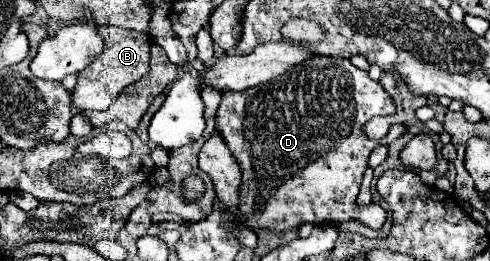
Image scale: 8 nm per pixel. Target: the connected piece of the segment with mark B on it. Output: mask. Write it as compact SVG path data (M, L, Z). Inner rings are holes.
M101 26L99 36L103 38L101 54L79 74L73 90L73 104L79 110L105 110L117 98L117 94L143 78L149 72L149 36L133 30L121 30L117 26Z

